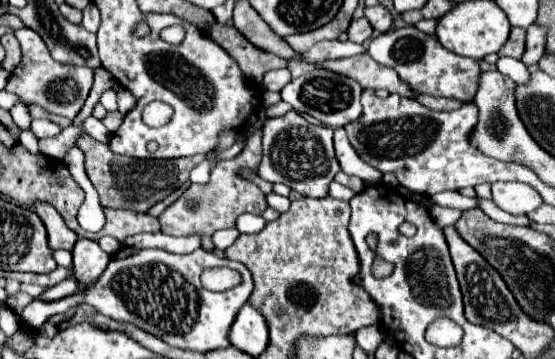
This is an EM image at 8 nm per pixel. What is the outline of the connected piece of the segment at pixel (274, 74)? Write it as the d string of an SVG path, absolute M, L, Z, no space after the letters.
M276 69L276 71L268 71L262 79L264 87L268 91L280 91L286 83L290 81L290 71L288 69Z

